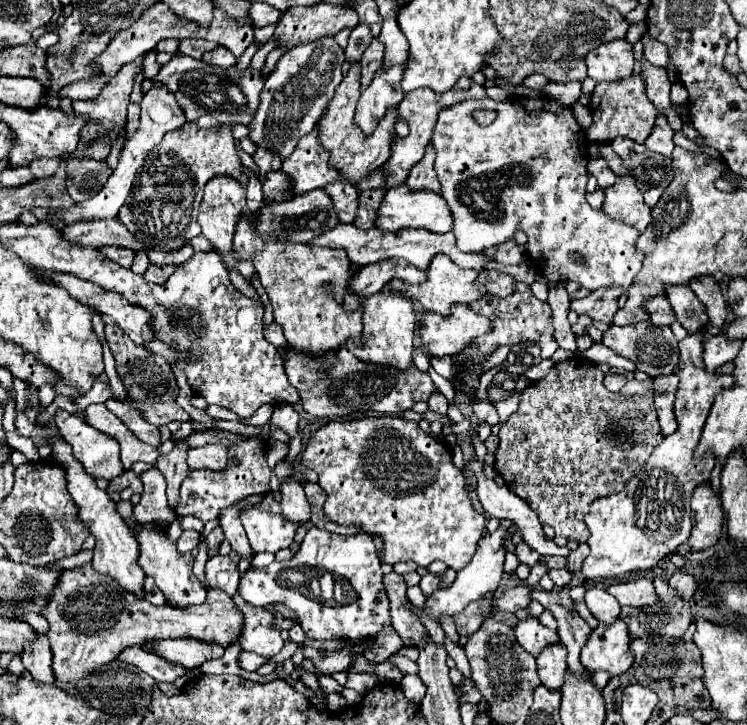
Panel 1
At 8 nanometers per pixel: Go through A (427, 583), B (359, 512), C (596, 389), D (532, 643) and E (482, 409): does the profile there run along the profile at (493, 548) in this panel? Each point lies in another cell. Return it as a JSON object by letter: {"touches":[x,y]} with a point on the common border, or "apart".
{"A":{"touches":[432,591]},"B":{"touches":[473,554]},"C":"apart","D":"apart","E":"apart"}

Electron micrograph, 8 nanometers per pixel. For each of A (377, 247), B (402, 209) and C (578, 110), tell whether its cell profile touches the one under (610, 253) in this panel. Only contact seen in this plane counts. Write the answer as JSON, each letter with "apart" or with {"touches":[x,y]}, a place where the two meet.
{"A":{"touches":[455,240]},"B":{"touches":[449,209]},"C":{"touches":[576,119]}}

